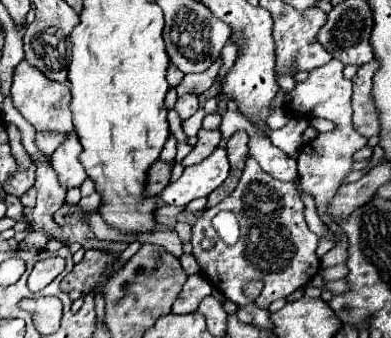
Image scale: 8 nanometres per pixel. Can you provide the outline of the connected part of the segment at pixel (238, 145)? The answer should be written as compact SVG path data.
M237 131L231 135L231 139L227 141L227 155L229 155L229 163L231 163L231 173L225 179L225 185L221 185L221 189L215 189L209 195L209 201L213 201L213 205L217 205L221 199L225 199L235 187L237 181L245 169L245 161L247 161L247 133L245 131Z

